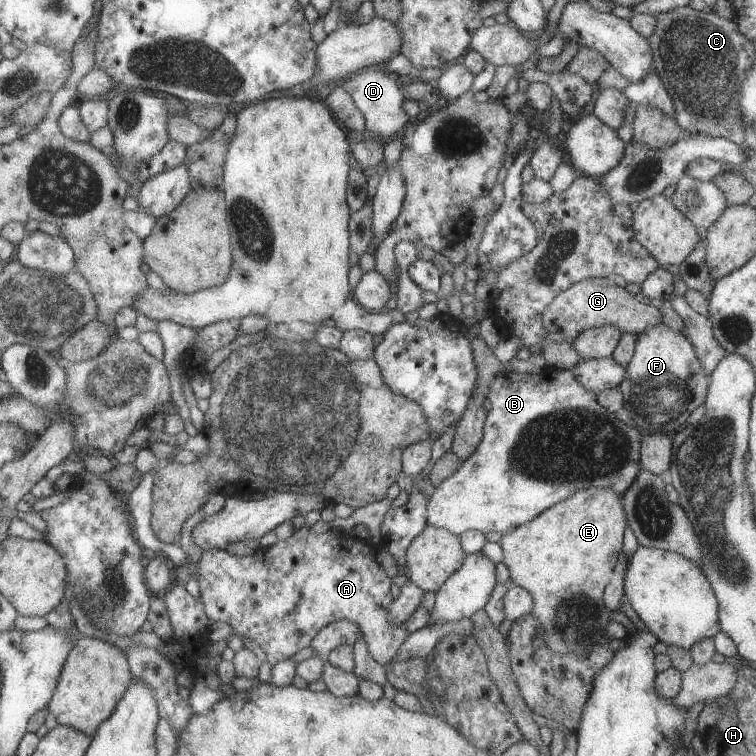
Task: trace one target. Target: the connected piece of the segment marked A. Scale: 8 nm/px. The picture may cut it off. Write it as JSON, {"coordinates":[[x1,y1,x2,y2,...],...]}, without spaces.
{"coordinates":[[294,531,287,538,278,539,272,546,255,550,247,556,232,556,225,550,205,550,193,567,197,570,196,581,205,616,212,623,229,625,239,637,253,640,262,649,269,665,289,659,299,650,309,647,309,642,321,628,345,619,357,624,369,655,377,664,385,667,393,661,408,632,404,625,389,626,387,622,387,608,392,602,389,593,391,580,377,564,376,554,377,546,373,541,358,540,350,535,333,536,331,532,308,532,306,538,299,540]]}

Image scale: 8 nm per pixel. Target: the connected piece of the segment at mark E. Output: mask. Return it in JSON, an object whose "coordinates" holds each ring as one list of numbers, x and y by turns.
{"coordinates":[[587,488,547,508,526,524,503,534,498,541,503,552,502,562,509,570,509,580,531,597,530,615,539,622,541,642,555,656,583,654,593,646,607,645,605,626,609,624,609,610,603,605,603,590,607,586,617,555,621,551,623,531,627,526,622,498,607,488]]}

